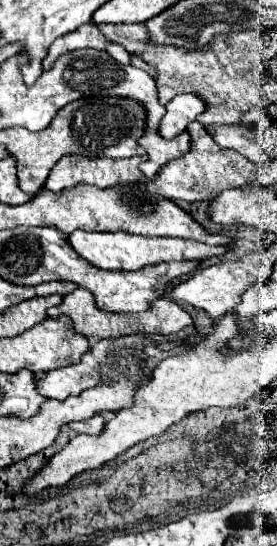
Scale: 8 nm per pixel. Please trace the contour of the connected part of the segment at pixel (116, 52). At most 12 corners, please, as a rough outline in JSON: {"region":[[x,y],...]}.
{"region":[[110,42],[105,51],[122,65],[130,64],[131,56],[121,45]]}

